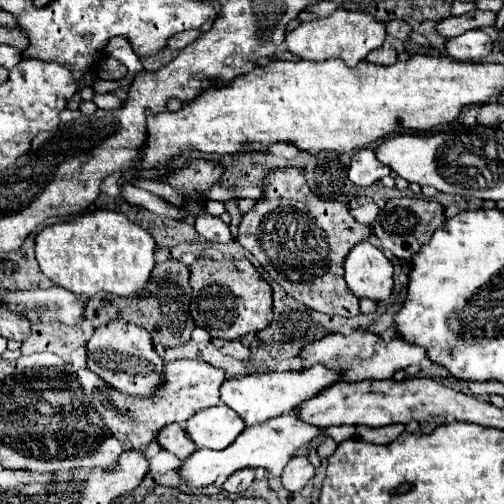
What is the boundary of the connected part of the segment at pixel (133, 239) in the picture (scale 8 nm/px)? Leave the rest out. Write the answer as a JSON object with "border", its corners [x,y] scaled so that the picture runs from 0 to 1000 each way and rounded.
{"border":[[[190,417],[155,429],[151,437],[91,448],[71,468],[71,516],[79,536],[115,567],[171,583],[183,591],[194,579],[258,587],[274,579],[306,532],[306,472],[258,440],[238,421]]]}

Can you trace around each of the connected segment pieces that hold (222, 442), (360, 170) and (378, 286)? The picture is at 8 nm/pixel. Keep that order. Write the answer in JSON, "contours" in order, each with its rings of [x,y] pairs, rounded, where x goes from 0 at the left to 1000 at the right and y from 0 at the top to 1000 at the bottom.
{"contours":[[[[448,802],[397,813],[377,833],[369,833],[369,857],[389,877],[393,889],[444,893],[452,881],[484,857],[488,841],[452,810]]],[[[718,294],[710,298],[702,310],[698,310],[698,321],[694,321],[694,337],[690,337],[690,353],[706,365],[706,369],[734,369],[742,365],[746,357],[770,349],[778,337],[750,321],[742,298],[734,294]]],[[[714,480],[694,496],[683,516],[683,536],[687,563],[702,587],[734,591],[742,599],[774,591],[782,575],[778,520],[734,480]]]]}

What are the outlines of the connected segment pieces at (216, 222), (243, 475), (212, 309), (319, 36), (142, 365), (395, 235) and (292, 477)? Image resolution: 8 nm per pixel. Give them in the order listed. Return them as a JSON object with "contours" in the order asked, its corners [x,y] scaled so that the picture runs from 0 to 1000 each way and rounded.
{"contours":[[[[421,425],[389,429],[389,456],[413,480],[452,480],[456,476],[452,448],[433,429],[421,429]]],[[[484,929],[476,937],[464,937],[448,956],[444,956],[444,972],[456,980],[480,980],[492,972],[492,964],[504,956],[504,933]]],[[[393,512],[377,528],[381,599],[377,623],[389,647],[405,651],[421,671],[480,671],[496,659],[524,655],[540,635],[540,571],[508,540],[496,516],[413,516]]],[[[683,16],[663,20],[651,36],[599,44],[587,60],[567,67],[567,91],[571,91],[575,107],[587,107],[587,111],[595,111],[603,119],[679,115],[690,131],[706,131],[722,115],[726,115],[726,123],[738,123],[738,127],[786,127],[790,123],[790,107],[786,107],[782,91],[774,83],[762,87],[762,79],[766,79],[766,52],[762,52],[762,44],[746,40],[730,24],[683,20]]],[[[218,635],[190,651],[187,667],[175,675],[175,730],[194,742],[210,762],[234,770],[254,786],[302,786],[317,762],[325,762],[325,714],[306,694],[298,663],[246,635]]],[[[790,393],[790,397],[774,397],[754,417],[738,452],[742,464],[754,472],[762,496],[774,496],[790,516],[806,516],[813,524],[825,500],[857,472],[865,452],[881,448],[881,440],[885,429],[881,429],[881,409],[873,401],[841,397],[841,393]]],[[[587,905],[560,937],[560,964],[571,976],[591,976],[619,948],[623,948],[623,925],[611,917],[607,905]]]]}

